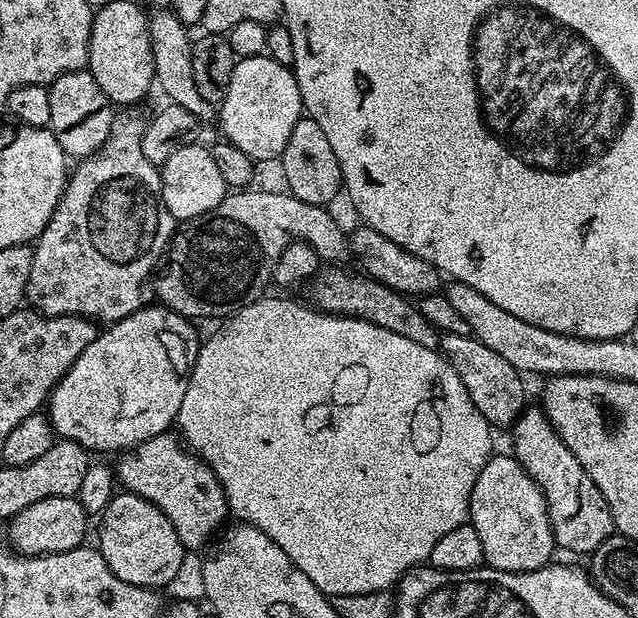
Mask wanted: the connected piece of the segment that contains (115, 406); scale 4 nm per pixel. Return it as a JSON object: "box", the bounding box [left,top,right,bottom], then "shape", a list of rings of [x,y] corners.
{"box":[49,305,201,453],"shape":[[[144,305],[139,310],[134,311],[129,317],[119,319],[116,323],[110,324],[107,331],[100,330],[96,334],[95,339],[89,345],[85,345],[85,349],[77,357],[77,361],[67,370],[62,382],[58,384],[51,391],[51,398],[49,400],[49,418],[51,421],[51,428],[55,430],[56,436],[59,439],[68,439],[74,443],[79,443],[82,447],[86,447],[88,452],[95,453],[95,451],[123,451],[126,447],[131,449],[138,448],[140,443],[154,441],[164,434],[163,431],[171,422],[180,418],[179,410],[181,409],[181,401],[185,401],[185,389],[187,388],[187,380],[191,373],[191,366],[195,363],[195,358],[199,355],[201,346],[201,335],[195,332],[195,327],[188,316],[182,315],[181,312],[176,311],[166,305],[158,305],[159,307],[150,307]]]}

